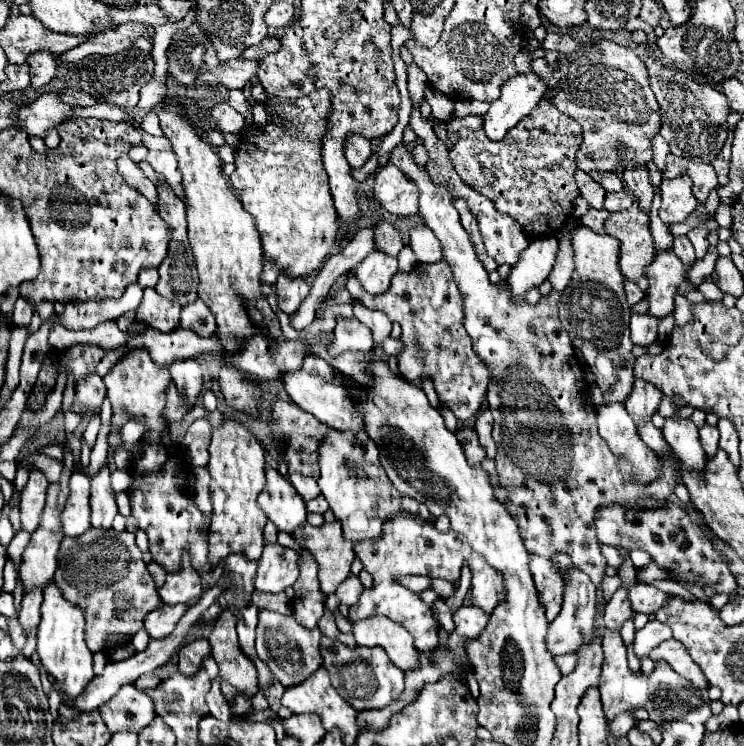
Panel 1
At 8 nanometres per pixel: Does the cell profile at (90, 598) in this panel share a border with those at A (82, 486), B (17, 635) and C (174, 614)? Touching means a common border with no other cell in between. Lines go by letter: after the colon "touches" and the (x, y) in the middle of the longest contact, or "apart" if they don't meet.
A: touches (75, 536)
B: apart
C: touches (149, 613)

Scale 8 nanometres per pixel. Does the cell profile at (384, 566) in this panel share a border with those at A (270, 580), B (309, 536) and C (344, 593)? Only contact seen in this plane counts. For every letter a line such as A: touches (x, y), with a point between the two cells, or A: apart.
A: apart
B: touches (354, 551)
C: touches (358, 599)

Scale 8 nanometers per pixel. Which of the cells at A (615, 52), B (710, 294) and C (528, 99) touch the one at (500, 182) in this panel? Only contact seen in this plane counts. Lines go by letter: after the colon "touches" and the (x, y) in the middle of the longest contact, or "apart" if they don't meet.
A: touches (578, 124)
B: apart
C: touches (512, 127)

